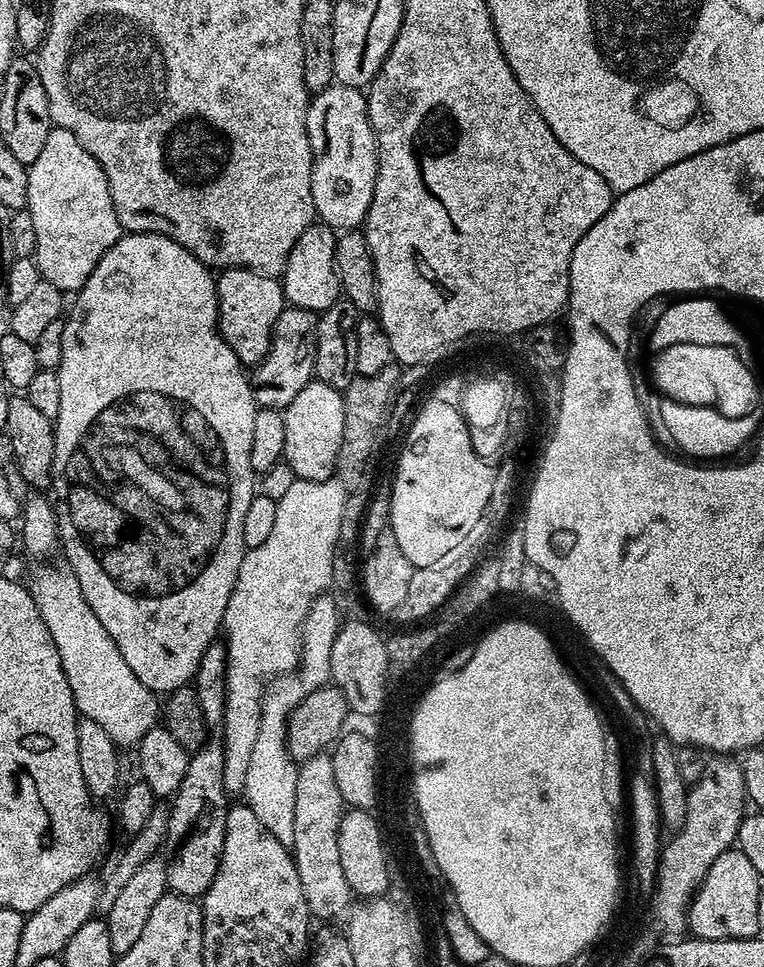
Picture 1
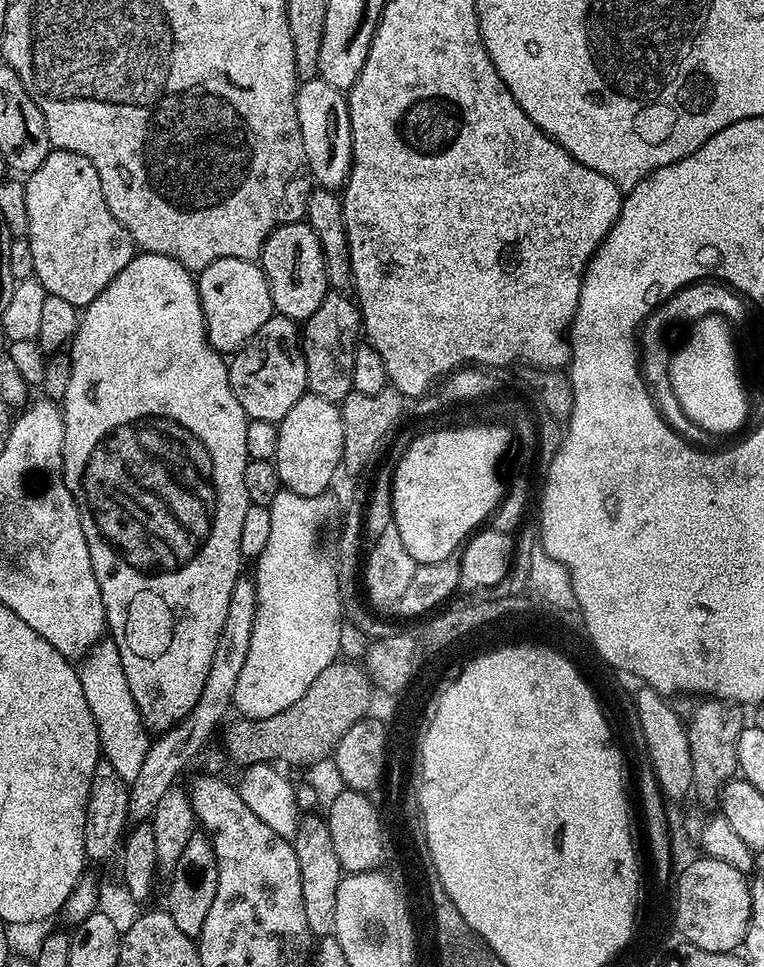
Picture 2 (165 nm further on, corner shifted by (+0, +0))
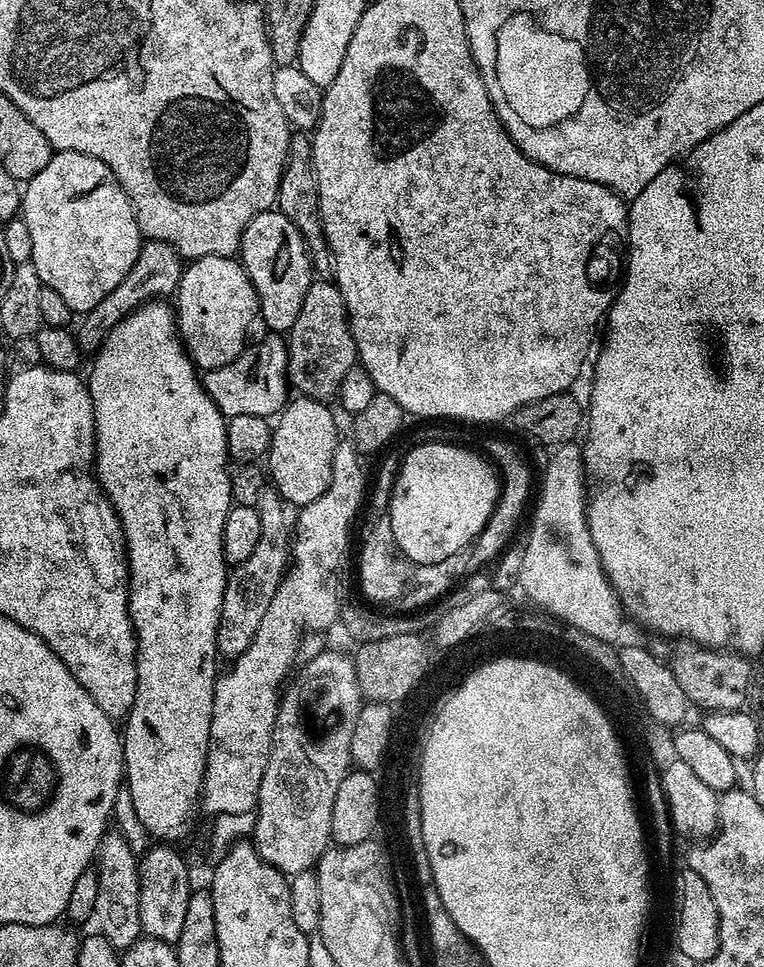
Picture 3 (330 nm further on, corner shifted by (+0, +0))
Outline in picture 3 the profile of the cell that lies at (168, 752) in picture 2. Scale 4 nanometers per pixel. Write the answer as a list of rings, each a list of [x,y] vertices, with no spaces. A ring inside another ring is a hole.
[[[265,490],[255,508],[258,510],[258,522],[262,522],[258,543],[246,557],[246,562],[235,565],[229,571],[222,598],[220,625],[216,631],[216,650],[221,657],[241,656],[250,642],[254,642],[254,634],[258,634],[258,626],[262,626],[262,618],[266,618],[266,610],[270,610],[270,602],[274,602],[274,594],[280,589],[290,567],[294,528],[290,516],[288,520],[286,501],[275,490]]]

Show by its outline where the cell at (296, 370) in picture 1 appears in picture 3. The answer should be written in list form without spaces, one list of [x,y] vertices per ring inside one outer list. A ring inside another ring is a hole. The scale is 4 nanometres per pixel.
[[[268,334],[257,344],[249,343],[229,364],[205,371],[202,376],[204,391],[218,406],[225,418],[238,414],[258,414],[269,418],[284,411],[290,399],[288,378],[288,346],[280,334]]]

